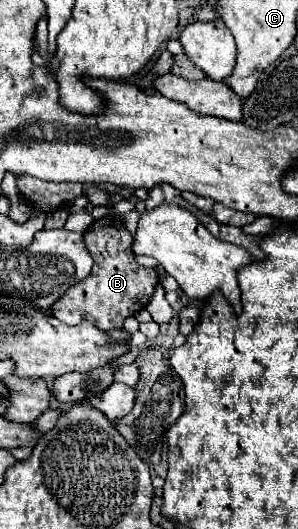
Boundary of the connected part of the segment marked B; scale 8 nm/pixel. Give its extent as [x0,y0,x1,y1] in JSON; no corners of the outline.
[51,215,159,331]

